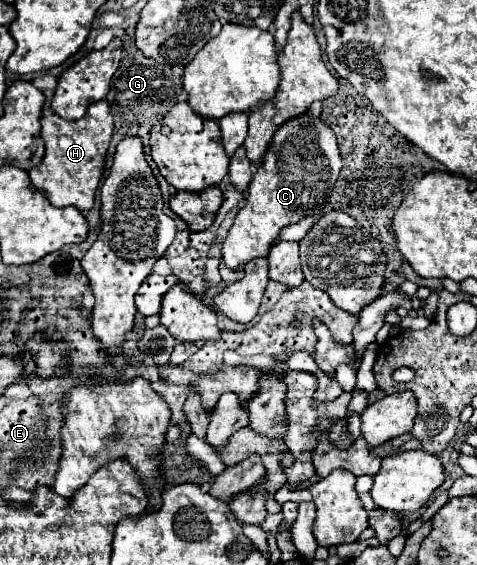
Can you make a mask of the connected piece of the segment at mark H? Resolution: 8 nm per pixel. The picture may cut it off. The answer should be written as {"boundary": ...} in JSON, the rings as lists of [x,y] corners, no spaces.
{"boundary":[[[106,100],[94,102],[86,116],[74,122],[62,120],[56,114],[42,116],[42,138],[46,142],[46,154],[40,166],[28,170],[32,184],[50,200],[52,206],[74,206],[88,212],[94,206],[94,194],[102,180],[104,158],[114,134],[114,120],[110,104]]]}

